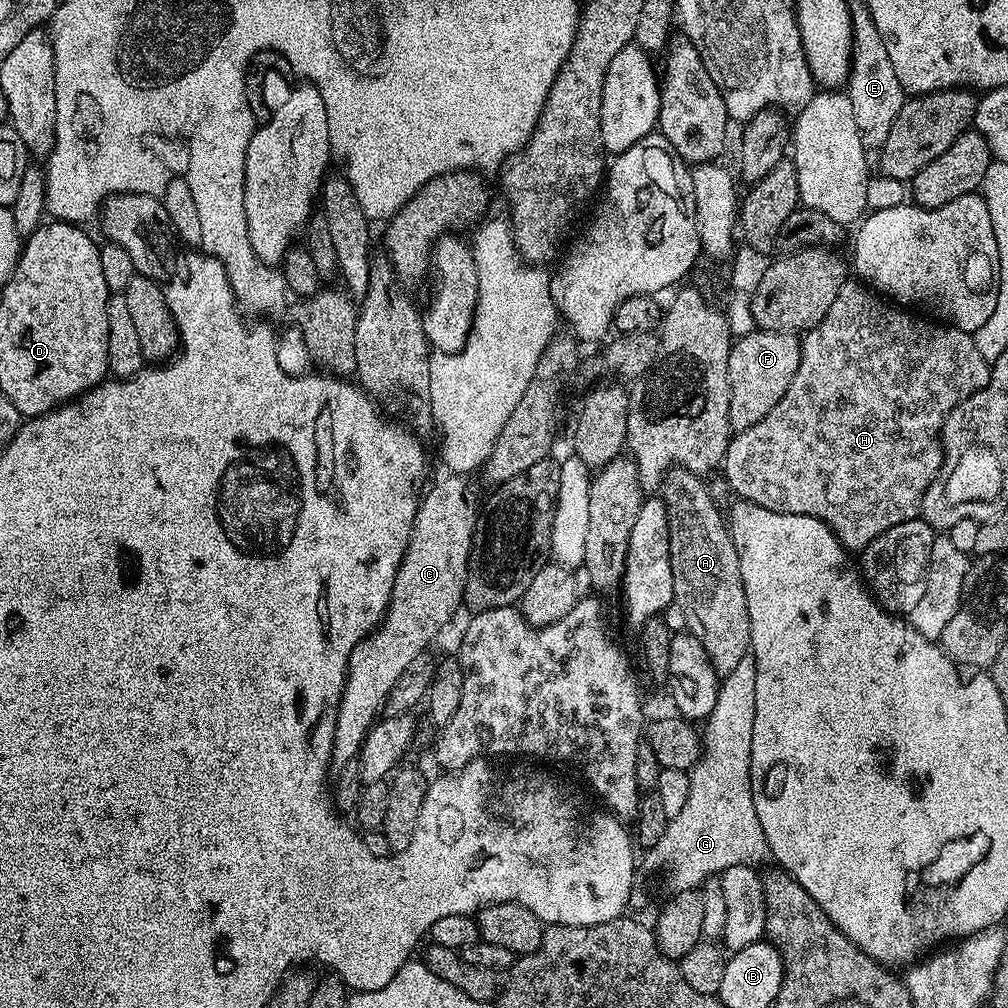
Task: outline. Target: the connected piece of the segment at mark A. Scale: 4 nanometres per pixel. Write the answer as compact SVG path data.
M679 466L668 469L662 480L662 499L668 506L668 541L670 550L670 570L674 574L676 583L675 603L680 604L684 611L684 620L687 631L702 642L710 662L717 674L725 674L734 670L744 655L752 647L752 631L750 630L750 614L748 613L748 599L742 582L740 569L740 552L734 546L732 534L728 530L725 513L720 512L717 501L714 499L709 485L703 484L697 473Z

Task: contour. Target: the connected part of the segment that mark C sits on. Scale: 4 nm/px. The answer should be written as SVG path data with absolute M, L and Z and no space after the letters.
M444 474L444 477L442 477L432 489L429 487L427 491L423 493L420 509L416 511L414 526L412 527L412 533L408 539L408 545L406 546L406 554L402 558L402 562L398 566L398 574L394 578L394 590L392 591L390 602L388 603L388 612L384 615L384 620L375 632L369 632L364 639L357 642L348 659L348 673L346 674L346 682L344 683L342 698L340 699L340 705L338 706L338 718L336 719L336 725L334 726L334 746L332 747L333 765L343 766L350 764L359 757L360 747L364 745L366 734L371 730L373 724L376 723L378 717L381 715L384 707L384 700L390 694L390 690L394 689L394 684L397 682L398 678L402 677L402 672L406 670L406 666L408 666L414 658L417 658L418 655L423 652L428 652L430 648L428 643L430 643L431 640L451 622L452 615L454 615L456 611L461 611L462 601L464 599L464 583L468 577L468 559L472 556L472 537L476 534L476 525L478 523L478 504L476 508L476 496L472 493L471 486L464 480L467 479L460 474Z

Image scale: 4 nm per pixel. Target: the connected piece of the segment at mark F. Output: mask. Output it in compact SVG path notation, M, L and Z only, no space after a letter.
M751 330L737 339L730 350L728 377L730 378L730 422L736 432L762 422L774 406L790 390L790 382L798 370L801 337L795 332L765 332Z

